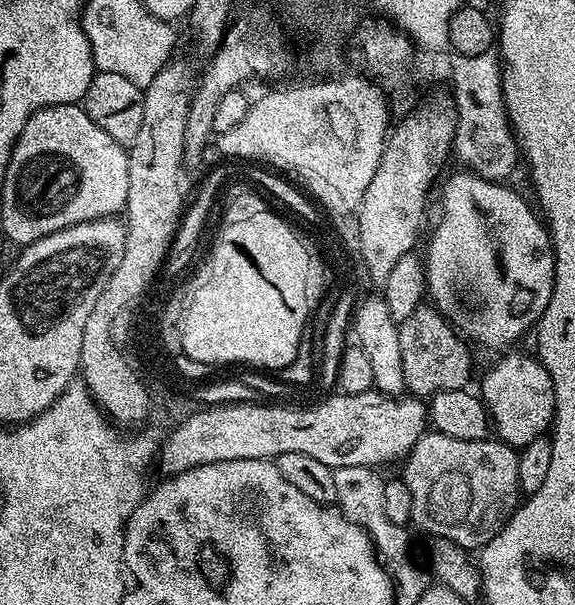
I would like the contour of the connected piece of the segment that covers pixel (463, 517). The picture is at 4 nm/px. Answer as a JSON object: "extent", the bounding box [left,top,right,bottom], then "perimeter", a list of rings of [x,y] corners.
{"extent":[400,432,520,552],"perimeter":[[[427,432],[422,435],[420,441],[410,449],[410,453],[406,455],[401,463],[402,471],[400,477],[402,481],[408,484],[408,488],[412,492],[412,508],[414,509],[413,521],[419,522],[424,529],[427,530],[427,535],[436,538],[447,538],[456,544],[460,544],[468,552],[477,551],[479,548],[486,546],[488,540],[492,540],[492,536],[496,536],[496,532],[500,532],[500,528],[506,522],[506,519],[514,513],[520,502],[520,491],[518,489],[518,456],[519,451],[513,446],[507,446],[501,440],[456,440],[452,436],[444,436],[437,432]]]}

